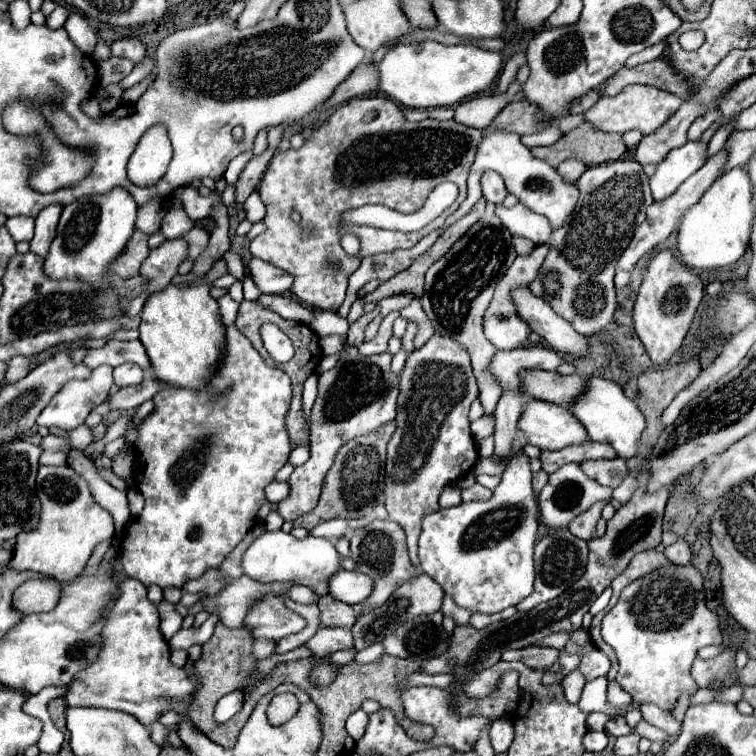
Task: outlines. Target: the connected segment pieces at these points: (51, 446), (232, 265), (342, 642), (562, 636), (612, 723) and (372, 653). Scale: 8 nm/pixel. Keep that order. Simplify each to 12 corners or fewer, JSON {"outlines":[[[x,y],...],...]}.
{"outlines":[[[52,433],[43,437],[39,465],[63,465],[73,449]],[[228,251],[228,269],[243,280],[245,267],[240,256]],[[318,628],[306,642],[314,656],[354,648],[350,630]],[[556,632],[544,638],[542,646],[562,650],[568,642],[566,632]],[[612,718],[606,732],[612,736],[626,736],[632,730],[624,718]],[[380,644],[356,652],[356,664],[368,664],[384,654]]]}

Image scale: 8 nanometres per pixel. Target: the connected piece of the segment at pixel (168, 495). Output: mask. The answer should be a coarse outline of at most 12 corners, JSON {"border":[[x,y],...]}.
{"border":[[236,326],[136,426],[120,564],[182,588],[290,456],[290,388]]}

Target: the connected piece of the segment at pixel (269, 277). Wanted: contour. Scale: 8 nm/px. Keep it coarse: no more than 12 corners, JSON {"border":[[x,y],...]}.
{"border":[[260,258],[248,272],[262,294],[284,294],[292,276]]}

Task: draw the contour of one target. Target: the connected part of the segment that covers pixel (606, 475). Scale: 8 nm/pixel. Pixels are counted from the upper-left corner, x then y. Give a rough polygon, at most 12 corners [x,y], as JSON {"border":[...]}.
{"border":[[622,458],[582,462],[602,486],[620,486],[628,472]]}

